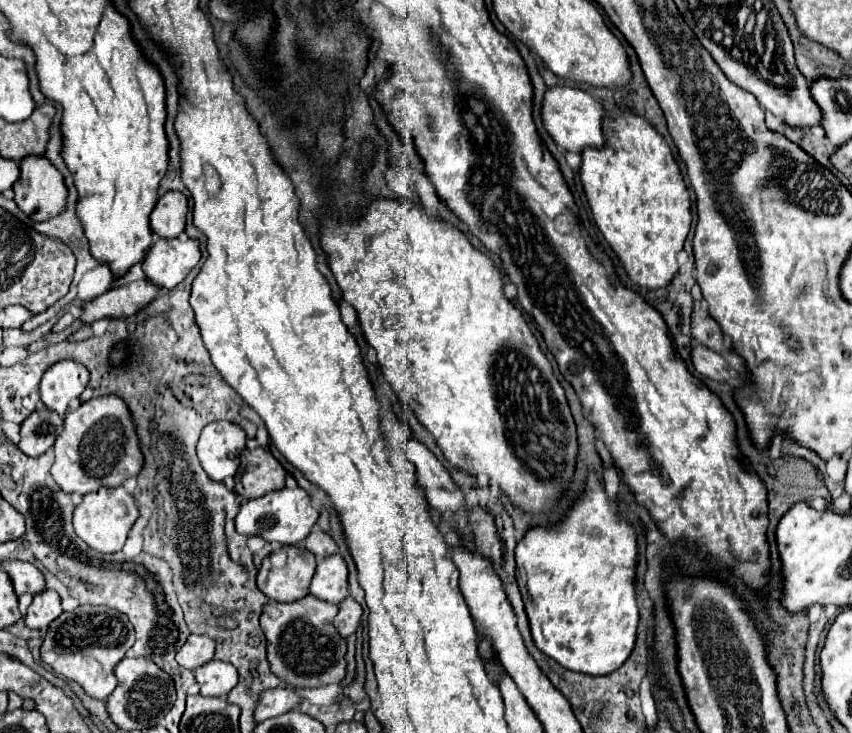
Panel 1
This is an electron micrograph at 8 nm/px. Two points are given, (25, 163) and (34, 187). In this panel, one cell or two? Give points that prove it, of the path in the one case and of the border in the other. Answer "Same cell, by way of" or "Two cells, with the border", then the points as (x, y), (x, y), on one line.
Same cell, by way of (35, 186)

